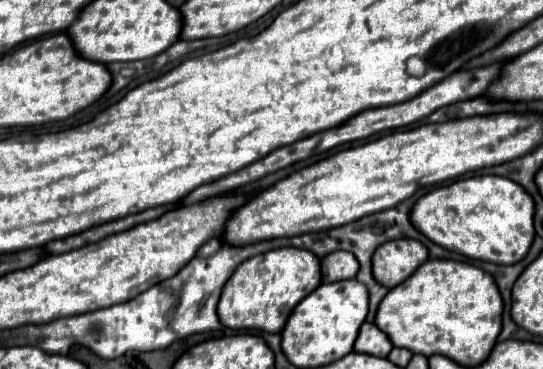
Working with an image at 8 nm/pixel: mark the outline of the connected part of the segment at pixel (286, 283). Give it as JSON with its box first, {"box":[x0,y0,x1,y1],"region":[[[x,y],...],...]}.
{"box":[217,247,321,333],"region":[[[281,247],[267,251],[263,255],[255,255],[247,261],[243,261],[231,279],[227,281],[223,295],[217,305],[217,315],[221,323],[229,329],[261,329],[267,333],[281,333],[289,315],[293,309],[299,305],[301,299],[305,299],[309,293],[313,293],[321,285],[321,265],[317,255],[313,255],[307,249],[297,249],[297,247]]]}

